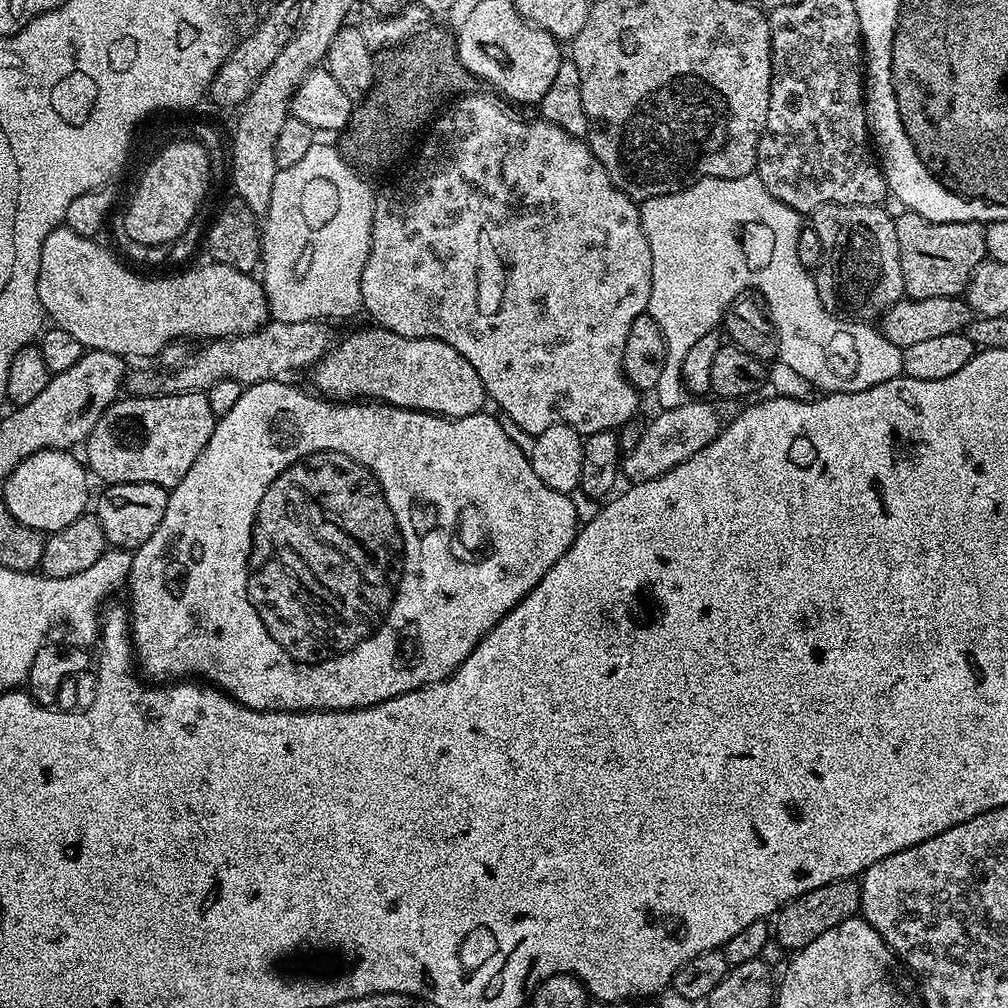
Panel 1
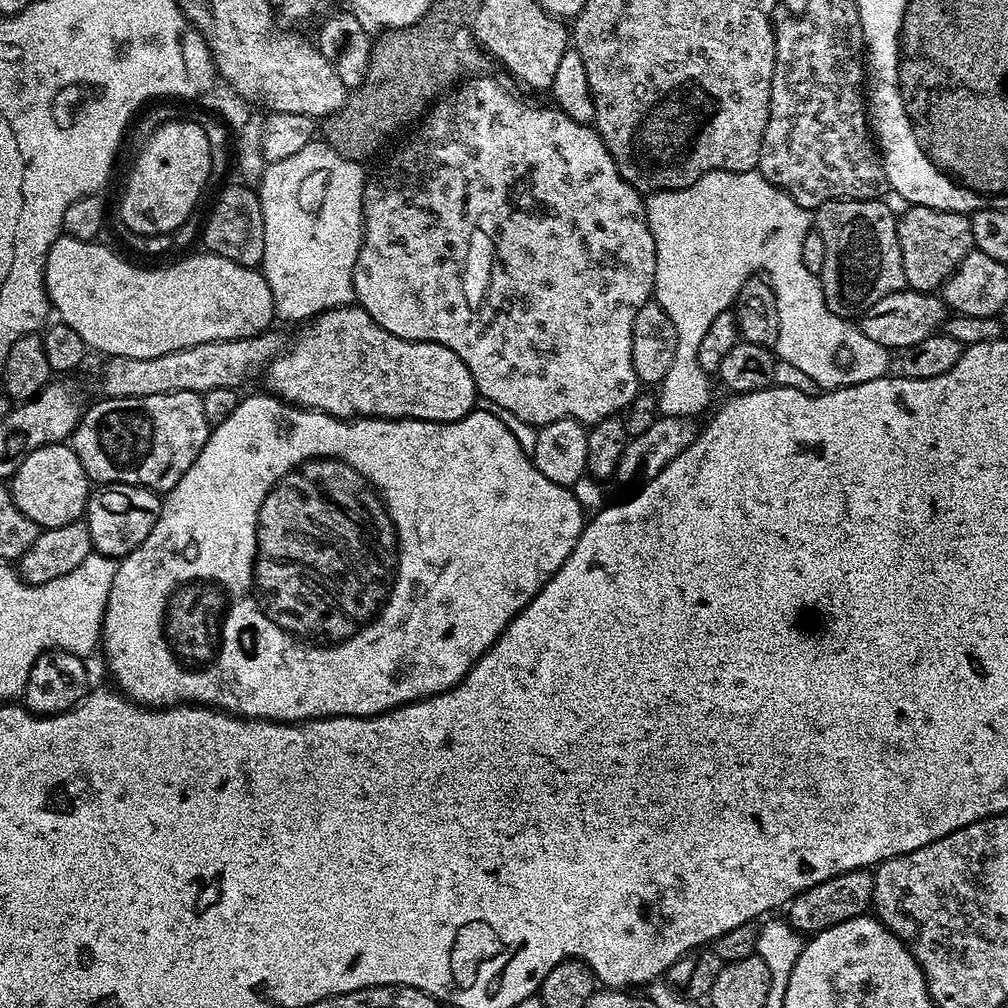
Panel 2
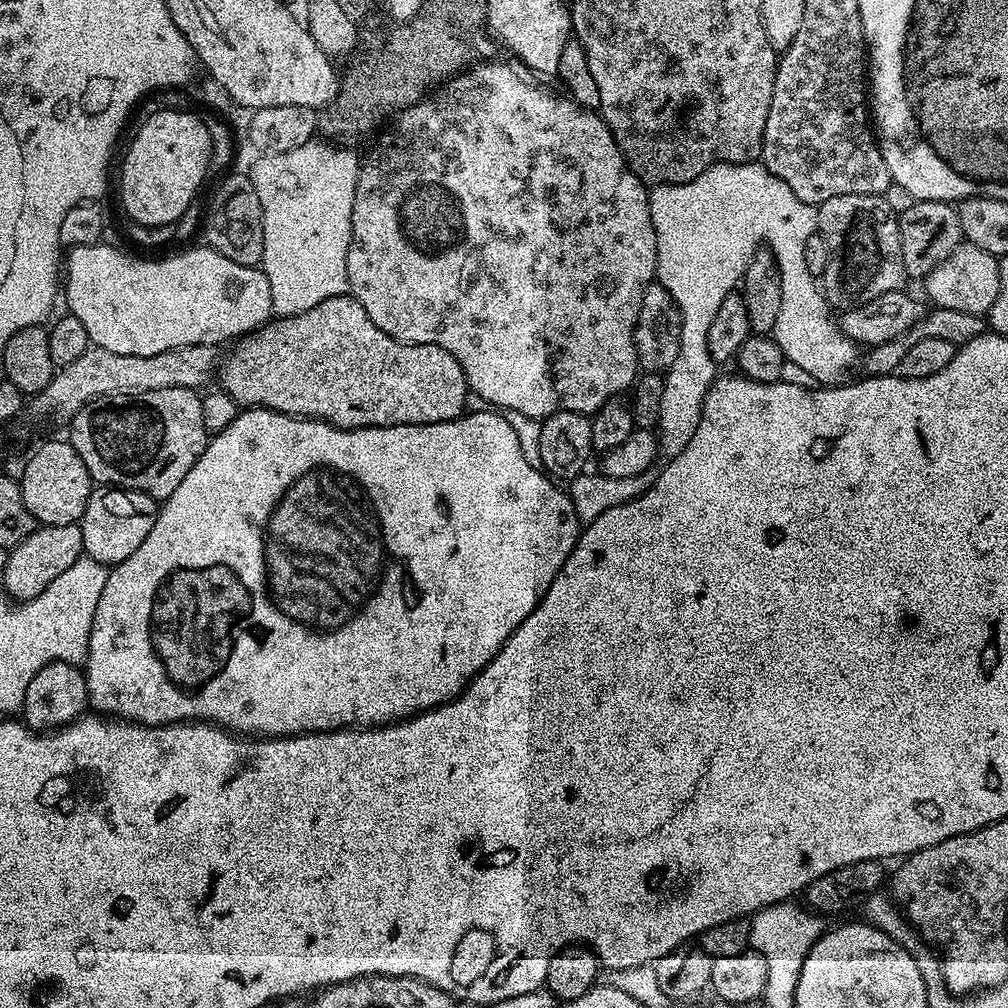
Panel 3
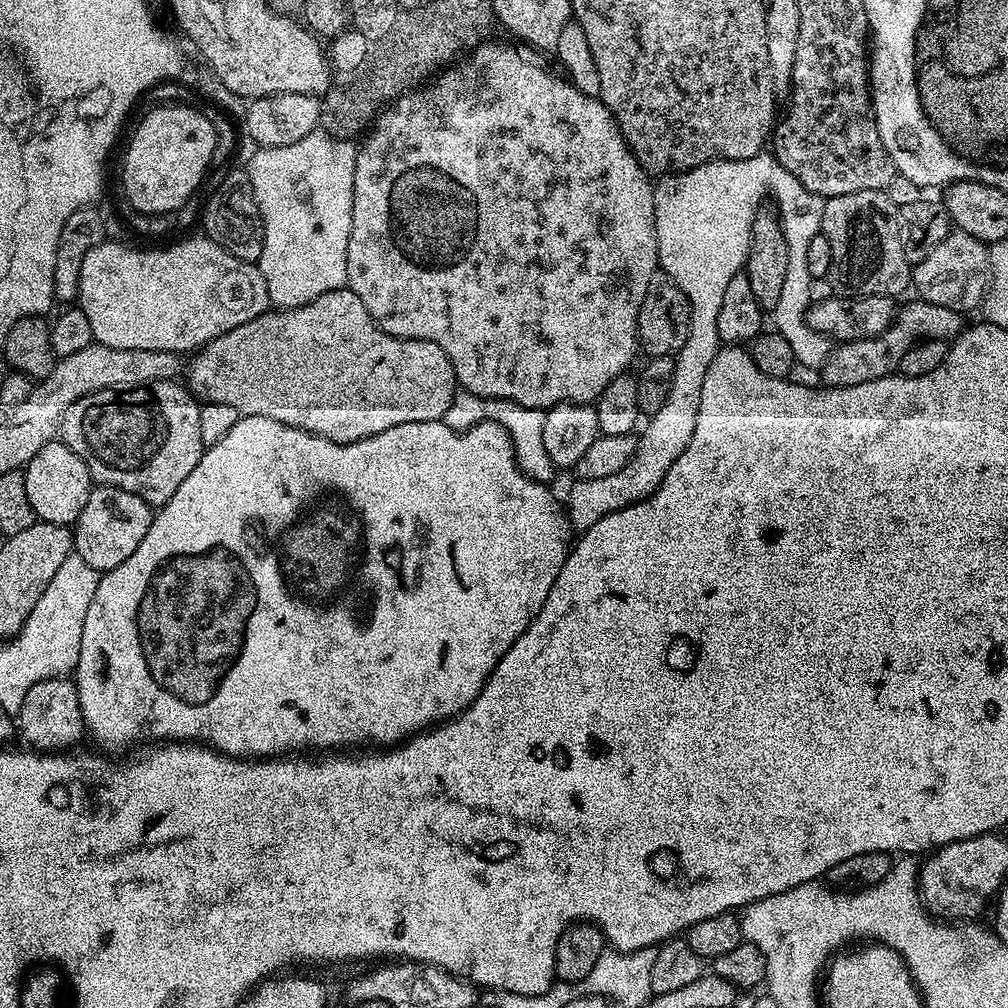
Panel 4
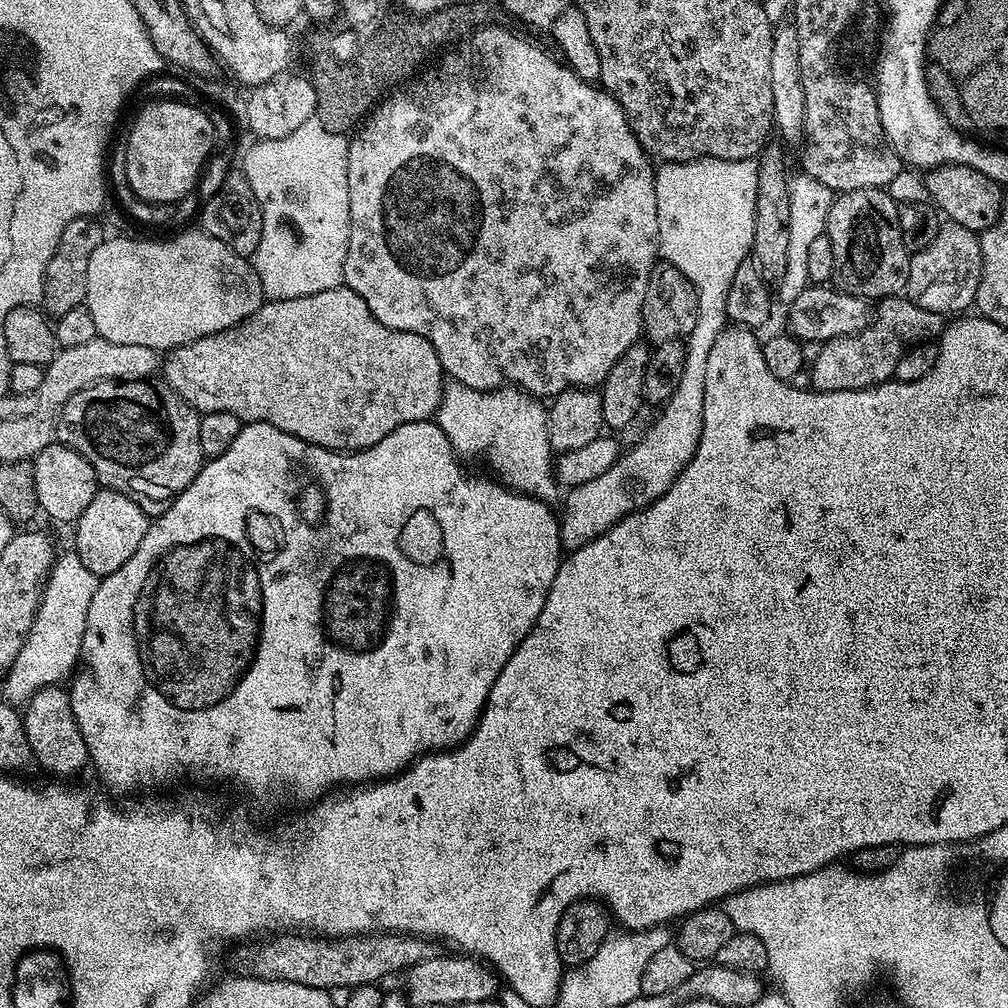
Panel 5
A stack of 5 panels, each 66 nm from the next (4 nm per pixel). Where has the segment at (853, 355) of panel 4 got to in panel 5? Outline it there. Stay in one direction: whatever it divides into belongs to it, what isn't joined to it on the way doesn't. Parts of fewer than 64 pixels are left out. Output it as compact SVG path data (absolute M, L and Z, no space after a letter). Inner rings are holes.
M907 295L886 296L875 305L874 319L868 327L863 328L856 336L856 352L860 352L860 364L876 364L876 381L879 384L885 383L895 377L896 367L902 358L902 354L906 354L906 350L914 344L928 342L939 337L944 330L945 323L945 317L941 313L922 310L922 306L918 306L913 300L909 300Z

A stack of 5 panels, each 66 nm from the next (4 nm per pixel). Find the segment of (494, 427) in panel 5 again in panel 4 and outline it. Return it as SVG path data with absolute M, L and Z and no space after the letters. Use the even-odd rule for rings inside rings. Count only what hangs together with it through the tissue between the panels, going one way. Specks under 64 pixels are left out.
M460 390L457 391L454 402L450 402L450 410L446 410L443 419L444 423L451 426L455 432L465 432L470 426L481 424L483 420L498 422L510 434L516 462L531 480L546 485L553 483L552 475L557 475L558 469L550 462L546 446L542 446L544 412L541 409L527 408L512 400L484 400L481 396Z

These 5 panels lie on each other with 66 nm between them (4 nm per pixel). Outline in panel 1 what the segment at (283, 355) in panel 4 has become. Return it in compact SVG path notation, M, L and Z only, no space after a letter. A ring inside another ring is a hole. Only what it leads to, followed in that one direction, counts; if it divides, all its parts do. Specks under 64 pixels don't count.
M379 326L371 327L360 328L341 340L339 337L328 349L324 359L318 361L311 369L311 387L319 395L332 402L356 402L363 398L368 402L383 402L406 410L432 412L436 416L447 416L454 420L485 411L486 397L482 378L478 378L474 366L470 366L470 362L466 362L466 358L462 358L462 354L458 354L454 346L446 346L446 342L429 336L406 338L402 334L394 334Z

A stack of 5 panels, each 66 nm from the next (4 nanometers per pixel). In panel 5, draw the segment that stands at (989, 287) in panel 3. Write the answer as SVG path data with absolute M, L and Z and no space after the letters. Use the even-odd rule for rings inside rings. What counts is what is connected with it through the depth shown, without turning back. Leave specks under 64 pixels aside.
M941 223L934 242L930 242L930 246L920 252L911 253L906 295L909 300L922 306L922 310L941 314L967 313L976 303L983 261L977 233L966 230L966 226Z

